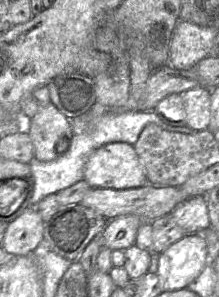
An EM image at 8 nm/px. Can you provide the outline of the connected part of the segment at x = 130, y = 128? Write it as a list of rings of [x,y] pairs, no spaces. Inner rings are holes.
[[[92,107],[85,114],[70,120],[70,126],[72,129],[71,141],[69,142],[69,139],[61,139],[59,141],[57,145],[59,156],[56,159],[42,162],[34,158],[29,162],[33,178],[33,193],[30,200],[31,206],[38,204],[47,195],[56,194],[78,181],[84,180],[84,167],[86,161],[98,148],[113,142],[123,142],[134,146],[144,127],[150,123],[154,123],[162,129],[170,132],[184,134],[195,134],[198,132],[189,127],[176,127],[166,124],[160,119],[154,110],[130,111],[108,109],[101,115],[95,115]]]

